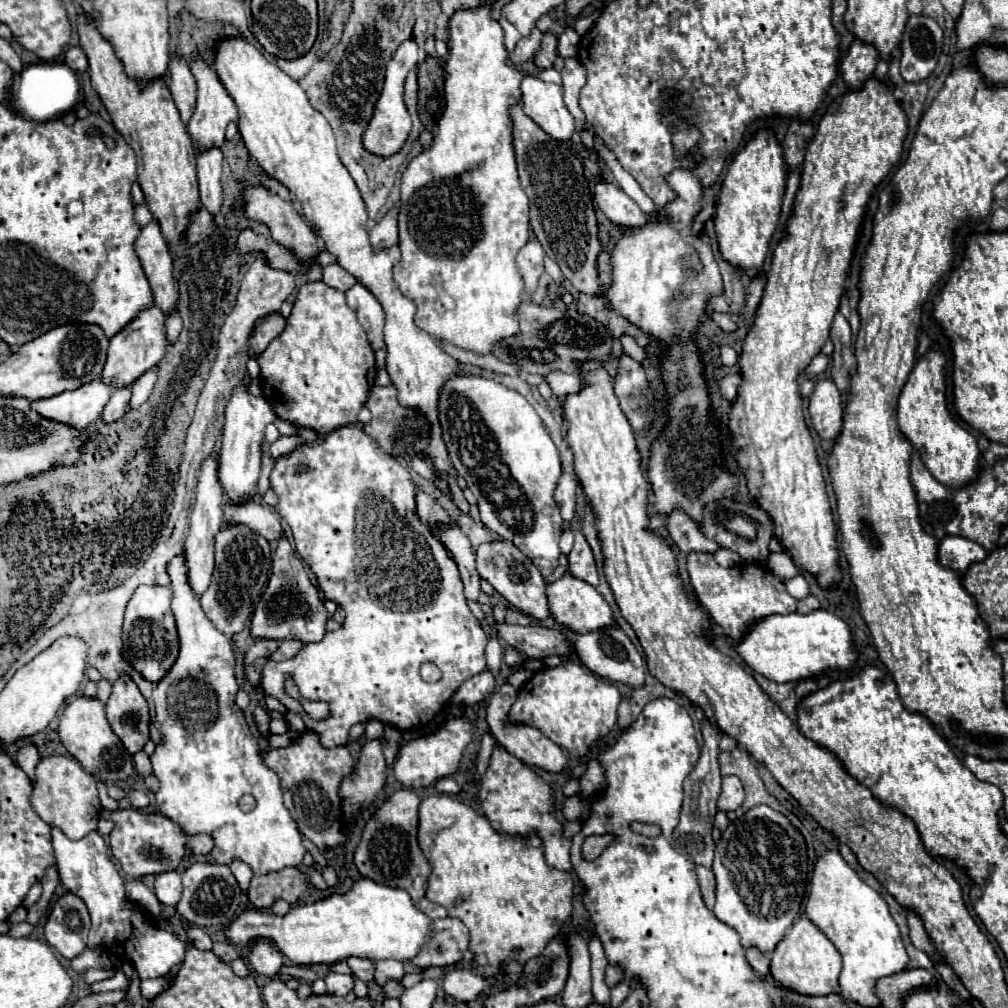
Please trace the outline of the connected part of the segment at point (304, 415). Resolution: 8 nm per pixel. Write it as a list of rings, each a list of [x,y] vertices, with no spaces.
[[[308,282],[300,288],[284,332],[268,344],[268,348],[258,358],[258,364],[264,398],[276,416],[290,420],[296,426],[312,428],[320,436],[356,422],[358,410],[364,406],[376,378],[374,350],[358,322],[356,312],[346,304],[344,292],[330,288],[324,282]]]

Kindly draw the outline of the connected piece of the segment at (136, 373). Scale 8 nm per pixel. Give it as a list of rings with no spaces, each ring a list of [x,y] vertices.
[[[152,306],[148,310],[142,310],[124,330],[120,330],[116,336],[110,338],[108,348],[108,360],[102,370],[100,380],[104,384],[110,384],[112,390],[126,388],[134,384],[136,378],[140,378],[144,372],[154,368],[170,350],[170,342],[166,338],[166,316],[158,306]]]

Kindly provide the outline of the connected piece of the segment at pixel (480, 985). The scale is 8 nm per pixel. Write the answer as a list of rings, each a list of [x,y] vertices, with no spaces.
[[[454,968],[444,976],[444,992],[446,996],[452,996],[458,1002],[472,1002],[476,996],[488,986],[490,980],[478,978],[470,970],[464,968]]]

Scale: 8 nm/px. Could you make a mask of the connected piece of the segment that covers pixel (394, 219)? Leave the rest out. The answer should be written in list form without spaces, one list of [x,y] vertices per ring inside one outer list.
[[[394,206],[372,230],[370,242],[376,250],[384,250],[398,244],[398,206]]]

